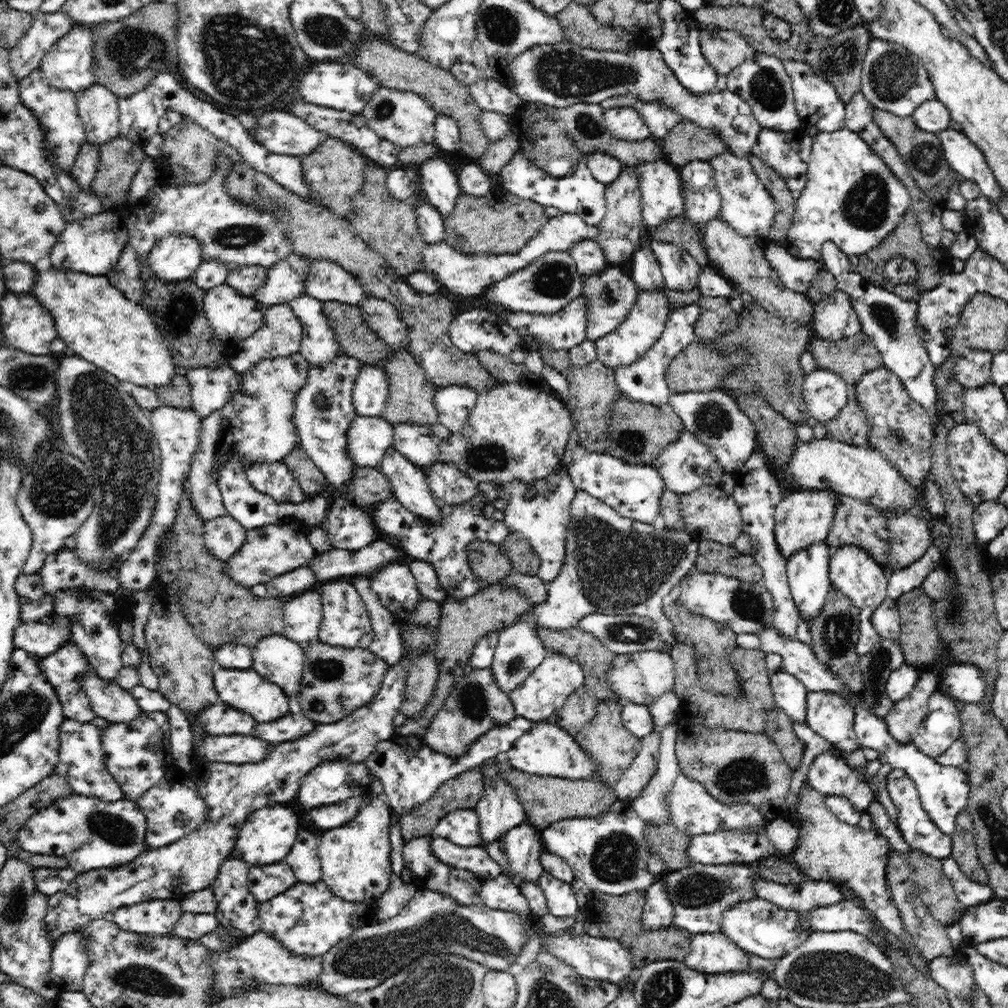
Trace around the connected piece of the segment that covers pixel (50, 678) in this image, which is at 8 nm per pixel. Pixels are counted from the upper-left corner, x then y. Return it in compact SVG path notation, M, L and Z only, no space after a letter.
M73 642L64 644L64 646L58 647L56 652L45 657L39 657L37 665L48 684L51 684L57 692L57 697L61 701L66 719L77 720L81 723L91 723L92 719L96 718L96 714L94 714L90 704L90 698L88 698L86 691L80 685L82 676L86 676L90 671L89 662L76 644L73 644Z

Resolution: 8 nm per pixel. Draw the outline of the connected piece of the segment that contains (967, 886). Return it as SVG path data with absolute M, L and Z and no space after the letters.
M951 857L942 859L942 863L945 876L951 881L958 901L966 909L988 904L990 900L997 898L994 889L990 885L972 882L970 878L962 874L960 867Z

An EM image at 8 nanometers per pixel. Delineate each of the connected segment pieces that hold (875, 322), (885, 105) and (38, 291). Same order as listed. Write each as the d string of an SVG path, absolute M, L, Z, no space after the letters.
M825 242L822 245L820 260L824 263L824 267L835 276L837 288L849 296L852 308L858 315L861 330L870 336L882 355L884 361L882 367L900 378L908 395L930 414L933 425L938 426L936 422L941 417L938 413L936 383L934 383L936 368L924 345L924 335L916 327L917 301L906 301L892 291L870 283L862 275L856 275L850 268L850 255L844 254L833 242Z
M871 37L861 70L861 93L875 106L894 116L913 116L919 104L936 98L922 60L902 45Z
M65 268L36 269L30 292L54 319L57 336L66 342L67 351L91 362L129 386L171 387L176 362L167 341L150 313L138 302L128 300L105 275L88 275Z

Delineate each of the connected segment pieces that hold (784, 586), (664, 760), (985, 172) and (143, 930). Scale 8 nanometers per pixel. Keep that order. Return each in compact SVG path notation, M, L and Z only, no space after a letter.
M758 448L734 474L737 477L737 493L732 499L739 507L741 532L750 535L753 544L752 556L761 566L765 587L773 596L773 627L781 636L788 636L788 639L797 639L798 609L794 604L787 579L786 565L788 558L782 556L779 552L774 536L774 513L776 506L784 497L783 490L771 471L768 458Z
M670 722L660 732L661 745L655 773L647 782L641 793L630 805L642 820L649 824L671 824L670 811L666 807L666 796L676 780L679 764L675 755L675 740L680 728Z
M957 127L941 130L937 135L948 165L962 179L975 182L980 187L982 195L998 204L1003 190L992 169L988 167L983 152Z
M150 900L118 908L109 915L122 930L142 935L170 936L183 914L179 900Z

